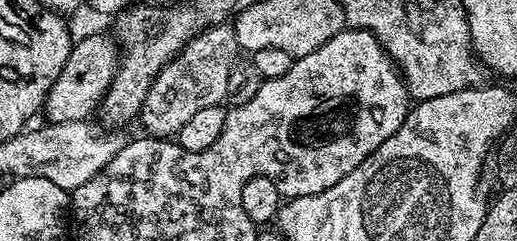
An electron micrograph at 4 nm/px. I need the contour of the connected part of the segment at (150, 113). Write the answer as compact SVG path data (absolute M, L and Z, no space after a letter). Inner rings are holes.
M220 22L205 27L157 74L138 117L139 123L144 123L143 131L153 138L172 138L186 126L193 114L198 114L198 110L224 104L231 70L241 52L236 29L231 23Z

